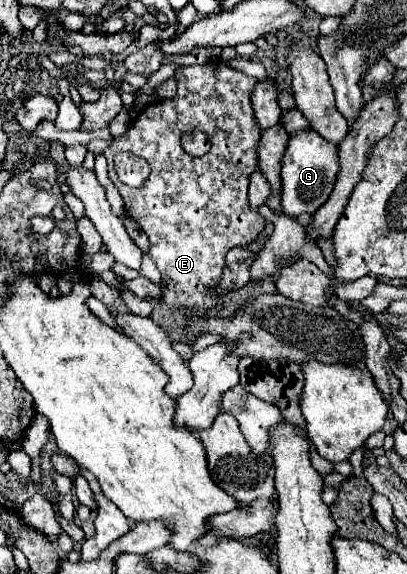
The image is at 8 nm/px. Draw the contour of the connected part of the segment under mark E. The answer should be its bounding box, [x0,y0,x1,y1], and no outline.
[103,60,265,314]

